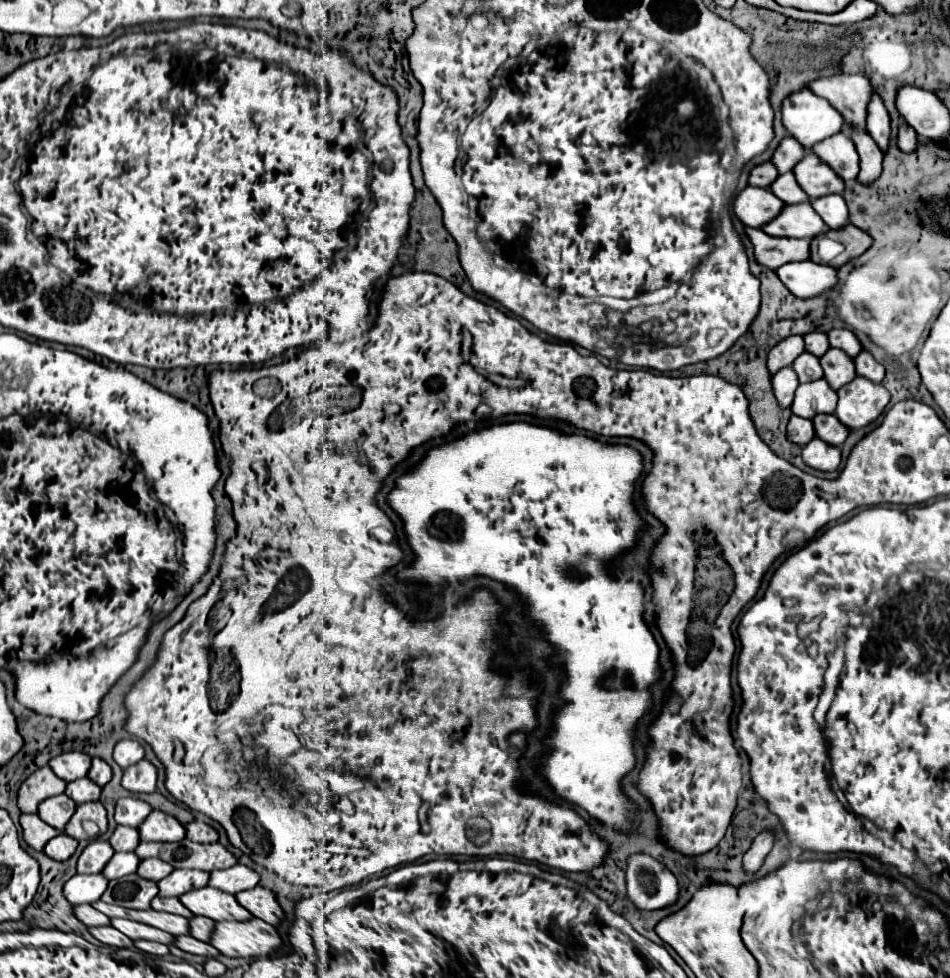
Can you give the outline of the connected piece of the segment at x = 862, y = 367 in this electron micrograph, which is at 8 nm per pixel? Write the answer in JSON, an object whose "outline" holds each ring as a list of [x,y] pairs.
{"outline":[[[862,350],[862,352],[854,358],[854,364],[856,364],[856,374],[858,374],[858,376],[868,378],[870,382],[876,382],[876,384],[880,384],[880,382],[884,380],[884,366],[878,364],[870,352]]]}

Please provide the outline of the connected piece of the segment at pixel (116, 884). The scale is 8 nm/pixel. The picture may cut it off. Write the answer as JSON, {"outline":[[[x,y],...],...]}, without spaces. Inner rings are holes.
{"outline":[[[128,874],[118,880],[110,880],[106,892],[102,894],[102,902],[118,904],[122,908],[148,910],[152,898],[158,894],[158,886],[152,880],[144,880],[138,874]]]}

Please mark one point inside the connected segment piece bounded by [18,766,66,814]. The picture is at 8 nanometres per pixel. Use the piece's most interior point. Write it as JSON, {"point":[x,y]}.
{"point":[42,784]}

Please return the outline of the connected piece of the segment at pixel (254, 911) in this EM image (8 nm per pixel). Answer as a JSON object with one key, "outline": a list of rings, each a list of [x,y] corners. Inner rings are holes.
{"outline":[[[262,886],[238,892],[236,898],[238,898],[238,904],[244,906],[254,918],[260,918],[260,920],[264,920],[268,924],[278,926],[280,920],[284,918],[284,912],[278,906],[274,894],[270,890],[266,890],[266,888],[262,888]]]}

